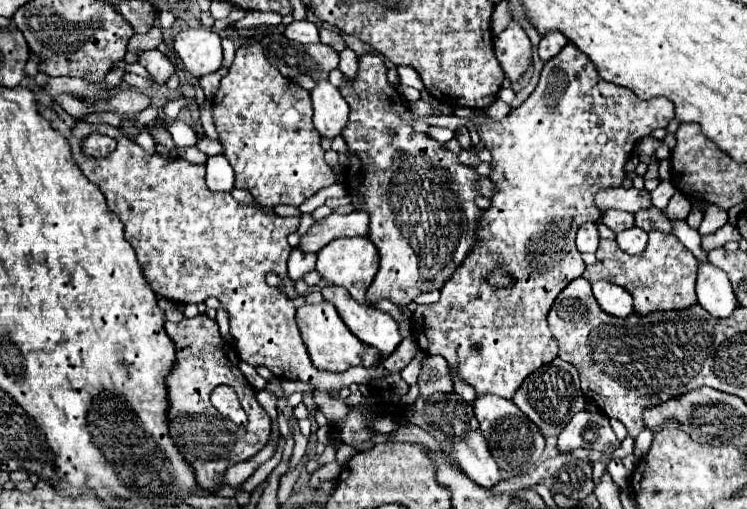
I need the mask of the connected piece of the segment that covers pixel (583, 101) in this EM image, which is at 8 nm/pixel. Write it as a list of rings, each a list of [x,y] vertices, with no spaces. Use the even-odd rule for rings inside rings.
[[[571,42],[545,64],[539,86],[519,108],[497,122],[483,116],[483,122],[477,124],[477,134],[493,156],[489,178],[495,192],[491,206],[479,214],[479,230],[475,230],[479,244],[457,266],[441,290],[441,298],[429,306],[417,306],[411,316],[411,330],[419,348],[427,354],[443,356],[451,372],[459,372],[477,394],[497,394],[501,398],[511,398],[523,378],[551,362],[557,356],[557,342],[547,328],[547,314],[559,292],[585,270],[581,252],[575,246],[575,234],[579,226],[601,216],[595,206],[595,194],[621,186],[625,180],[623,166],[637,140],[649,136],[655,128],[667,128],[671,120],[671,100],[651,98],[643,102],[629,88],[601,80],[593,62],[579,54]],[[493,270],[507,270],[513,286],[497,288],[489,284],[487,278]]]

